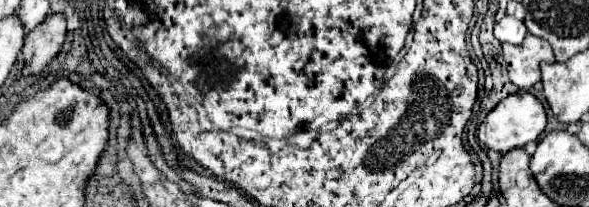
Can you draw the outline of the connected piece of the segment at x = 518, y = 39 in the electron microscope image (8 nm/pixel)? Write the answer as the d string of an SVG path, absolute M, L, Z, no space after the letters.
M503 16L497 24L495 24L495 38L505 44L521 44L527 36L527 28L521 20L513 18L513 16Z

